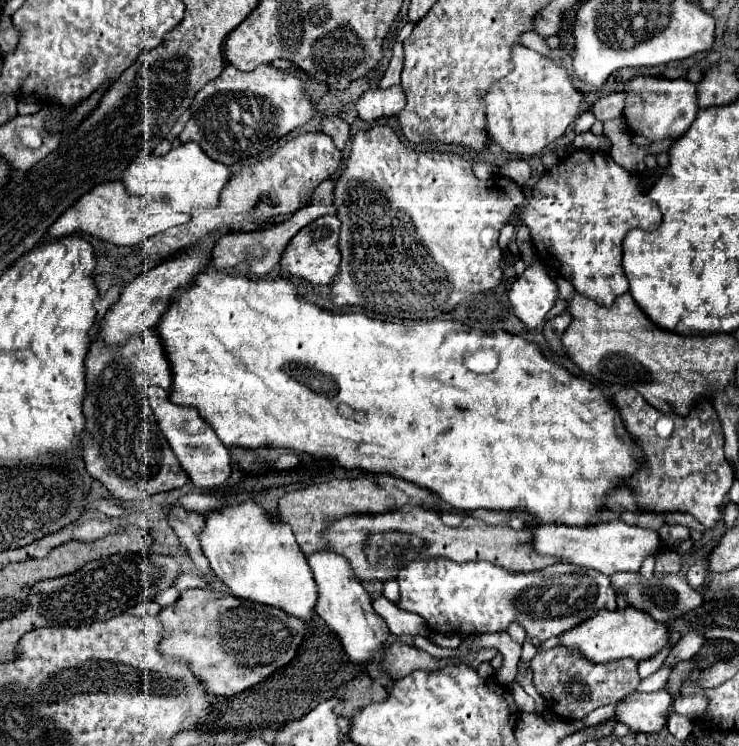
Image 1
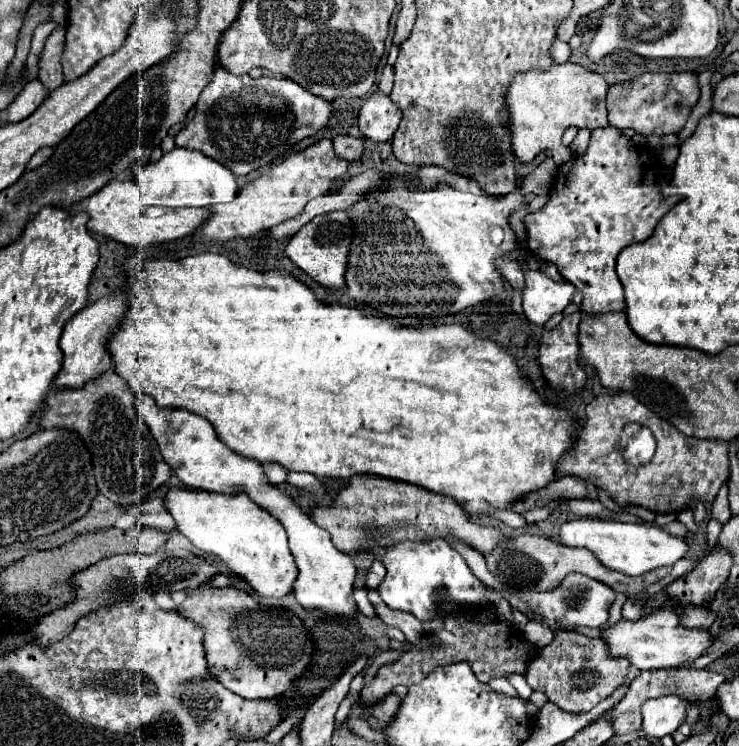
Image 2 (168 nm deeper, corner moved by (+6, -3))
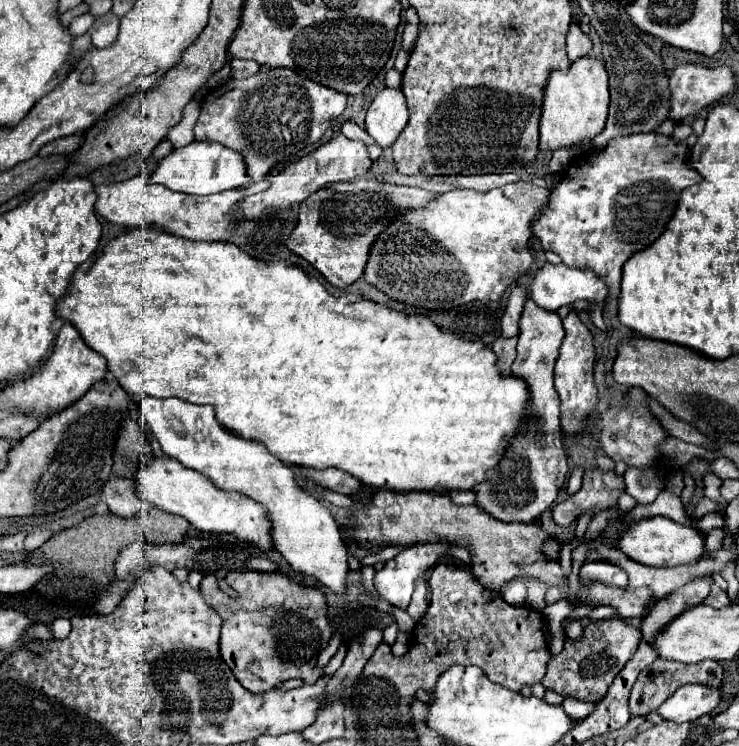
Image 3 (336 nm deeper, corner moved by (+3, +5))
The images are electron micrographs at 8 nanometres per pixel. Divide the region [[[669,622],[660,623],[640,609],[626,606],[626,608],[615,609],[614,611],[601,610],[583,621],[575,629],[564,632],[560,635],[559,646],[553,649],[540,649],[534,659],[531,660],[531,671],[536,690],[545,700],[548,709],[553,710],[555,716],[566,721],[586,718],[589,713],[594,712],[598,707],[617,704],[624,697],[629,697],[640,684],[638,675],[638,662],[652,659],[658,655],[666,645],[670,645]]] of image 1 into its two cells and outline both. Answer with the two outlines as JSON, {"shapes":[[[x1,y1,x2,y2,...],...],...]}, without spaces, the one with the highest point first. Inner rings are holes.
{"shapes":[[[626,606,626,608,619,608,609,612,601,610,594,617,583,621,577,628,562,633,559,646,578,650,583,653,586,660,599,664,624,658,641,662,652,659,666,645,670,645,670,635,669,622,660,623,660,621,653,619,649,613]],[[562,646,540,649,533,658,531,671,536,690,544,698,548,709,566,721,586,718,598,707,617,704,634,693,641,680,637,670,638,662,630,658,599,664,586,660,578,650]]]}

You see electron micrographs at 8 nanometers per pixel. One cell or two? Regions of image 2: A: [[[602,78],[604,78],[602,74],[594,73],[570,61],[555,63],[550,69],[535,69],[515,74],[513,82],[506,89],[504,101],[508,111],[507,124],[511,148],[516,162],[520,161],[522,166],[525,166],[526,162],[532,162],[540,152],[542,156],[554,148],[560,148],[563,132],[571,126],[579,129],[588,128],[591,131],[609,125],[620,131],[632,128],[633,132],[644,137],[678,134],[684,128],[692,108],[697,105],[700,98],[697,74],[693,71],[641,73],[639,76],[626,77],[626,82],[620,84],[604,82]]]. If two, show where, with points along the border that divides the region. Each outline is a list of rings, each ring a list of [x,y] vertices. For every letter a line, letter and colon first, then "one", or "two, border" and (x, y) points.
A: two, border (610, 83), (605, 94), (606, 116), (609, 124)

